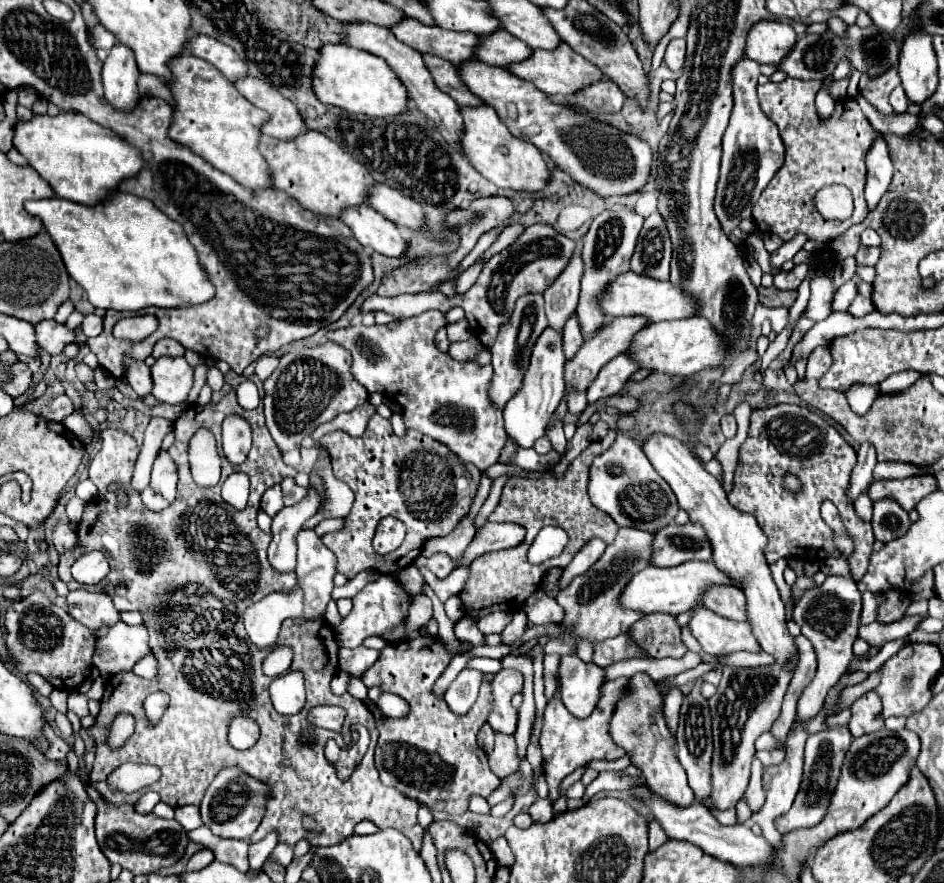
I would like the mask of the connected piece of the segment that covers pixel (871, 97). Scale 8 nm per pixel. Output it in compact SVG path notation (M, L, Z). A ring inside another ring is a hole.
M892 66L890 70L886 70L878 78L866 78L866 76L862 76L860 84L858 84L858 90L860 90L860 96L866 98L880 114L892 116L894 110L888 104L888 96L890 96L890 92L896 86L900 86L900 76L898 76L896 66Z

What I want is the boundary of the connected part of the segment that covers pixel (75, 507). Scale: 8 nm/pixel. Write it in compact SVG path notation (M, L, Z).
M72 496L72 498L68 500L68 504L66 504L66 516L70 518L72 524L78 524L78 520L82 518L84 506L86 506L86 502L80 500L80 498L76 498L76 496Z

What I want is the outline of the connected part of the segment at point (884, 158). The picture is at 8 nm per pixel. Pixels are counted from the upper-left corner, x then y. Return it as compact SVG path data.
M876 138L870 152L866 154L866 168L865 199L870 202L870 206L874 206L884 196L892 180L892 160L888 156L888 146L882 138Z

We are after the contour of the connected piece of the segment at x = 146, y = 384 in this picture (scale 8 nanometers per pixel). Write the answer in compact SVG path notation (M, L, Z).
M126 360L126 382L134 388L134 392L138 392L138 396L148 396L150 388L152 388L152 376L150 376L150 368L144 362L138 360Z

